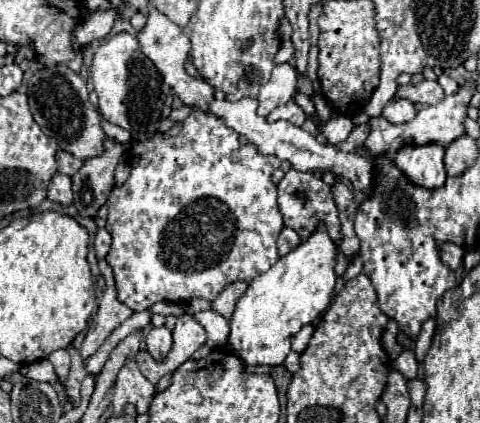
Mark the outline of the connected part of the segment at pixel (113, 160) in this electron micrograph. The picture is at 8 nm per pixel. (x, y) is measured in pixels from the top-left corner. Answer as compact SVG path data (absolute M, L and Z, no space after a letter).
M106 139L102 155L84 159L84 165L72 175L74 205L82 217L98 215L98 209L106 203L108 193L114 187L114 169L128 149L130 143Z

